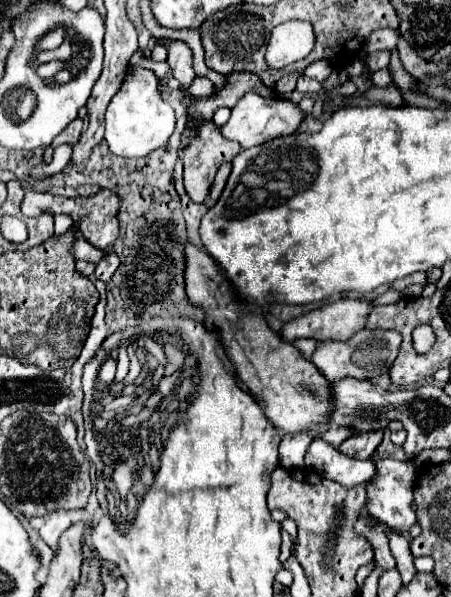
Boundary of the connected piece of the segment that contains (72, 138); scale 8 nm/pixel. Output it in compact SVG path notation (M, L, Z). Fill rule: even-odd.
M75 118L59 136L55 136L55 140L51 142L51 146L59 146L59 144L75 144L81 136L81 128L83 128L83 120Z

